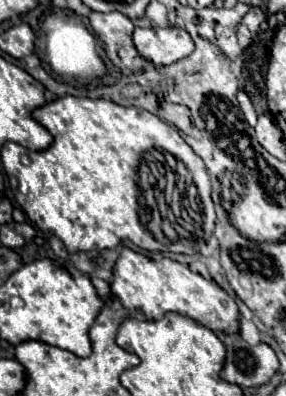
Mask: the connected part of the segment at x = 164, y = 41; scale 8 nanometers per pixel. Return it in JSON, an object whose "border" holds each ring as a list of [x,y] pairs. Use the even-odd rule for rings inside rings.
{"border":[[[135,27],[133,43],[143,59],[153,63],[155,67],[165,67],[185,59],[193,53],[193,39],[187,31],[177,27]]]}

